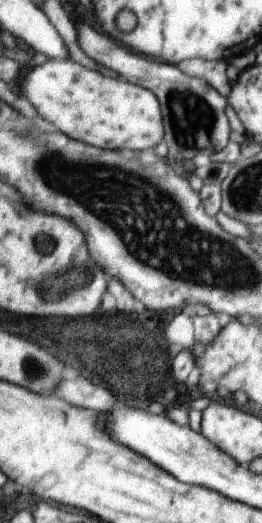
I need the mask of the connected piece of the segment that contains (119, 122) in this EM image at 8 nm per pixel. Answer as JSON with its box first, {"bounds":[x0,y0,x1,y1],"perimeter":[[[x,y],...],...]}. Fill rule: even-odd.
{"bounds":[20,58,165,150],"perimeter":[[[70,58],[52,59],[30,68],[22,78],[20,88],[44,120],[66,136],[84,140],[86,144],[110,150],[146,150],[156,146],[165,134],[158,100],[150,90],[120,78],[104,76]]]}

